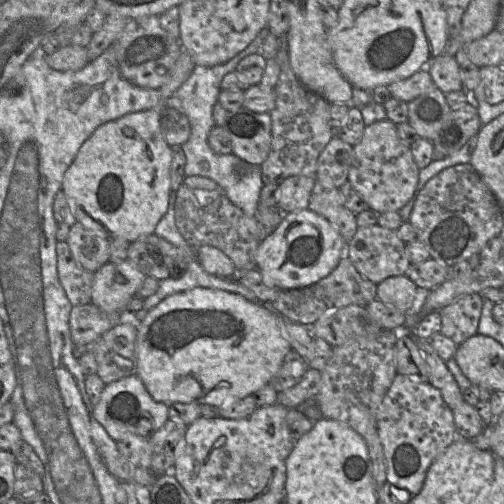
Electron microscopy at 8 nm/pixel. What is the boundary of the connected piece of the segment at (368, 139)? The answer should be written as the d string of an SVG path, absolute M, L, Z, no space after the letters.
M385 119L365 126L361 139L353 146L352 165L347 181L370 210L377 214L398 212L412 198L419 171L410 146L404 144L398 136L396 124Z

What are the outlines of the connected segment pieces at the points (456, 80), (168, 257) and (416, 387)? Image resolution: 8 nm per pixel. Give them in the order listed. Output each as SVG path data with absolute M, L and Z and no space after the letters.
M442 53L432 60L426 69L429 71L434 85L444 94L464 90L460 76L460 65L454 56Z
M155 233L132 242L128 256L128 261L146 277L158 281L181 277L194 259L196 255L193 247L181 250Z
M398 373L378 409L377 432L385 456L387 482L408 490L412 496L421 491L434 460L456 440L453 411L439 390Z

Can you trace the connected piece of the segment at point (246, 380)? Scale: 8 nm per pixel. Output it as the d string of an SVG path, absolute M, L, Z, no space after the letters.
M193 288L171 294L155 306L136 327L135 373L140 377L151 397L155 401L167 405L171 403L194 403L198 405L206 404L216 408L228 408L270 384L279 371L286 354L291 350L287 341L284 318L279 313L265 308L261 303L252 303L240 295L216 289Z

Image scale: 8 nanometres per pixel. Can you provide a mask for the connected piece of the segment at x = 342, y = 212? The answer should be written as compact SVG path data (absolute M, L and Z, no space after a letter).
M316 180L308 209L325 218L347 244L354 237L356 215L346 208L339 189L325 189Z

